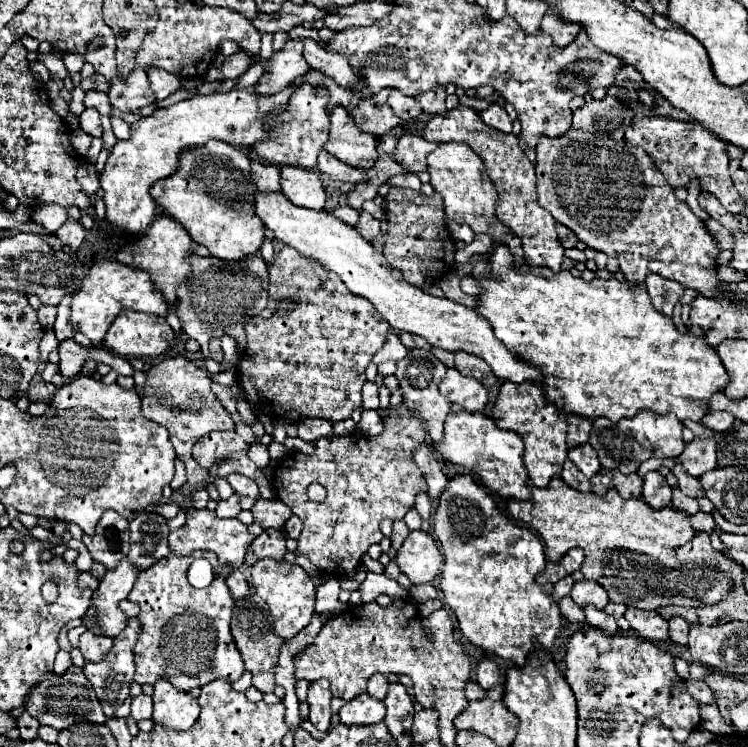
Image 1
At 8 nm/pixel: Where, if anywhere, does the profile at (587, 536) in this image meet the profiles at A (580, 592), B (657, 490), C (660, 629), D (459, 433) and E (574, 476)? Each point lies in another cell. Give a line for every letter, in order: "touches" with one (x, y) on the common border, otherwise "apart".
A: touches (601, 585)
B: touches (651, 506)
C: touches (641, 609)
D: touches (516, 499)
E: touches (574, 488)

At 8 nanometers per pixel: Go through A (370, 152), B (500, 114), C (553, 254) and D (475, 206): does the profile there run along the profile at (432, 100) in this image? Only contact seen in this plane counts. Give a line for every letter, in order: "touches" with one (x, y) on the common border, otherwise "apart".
A: apart
B: apart
C: touches (439, 114)
D: apart

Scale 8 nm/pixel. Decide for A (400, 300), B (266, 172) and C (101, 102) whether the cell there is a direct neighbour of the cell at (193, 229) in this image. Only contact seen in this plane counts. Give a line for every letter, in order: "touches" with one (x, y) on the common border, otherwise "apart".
A: touches (256, 213)
B: touches (251, 175)
C: apart

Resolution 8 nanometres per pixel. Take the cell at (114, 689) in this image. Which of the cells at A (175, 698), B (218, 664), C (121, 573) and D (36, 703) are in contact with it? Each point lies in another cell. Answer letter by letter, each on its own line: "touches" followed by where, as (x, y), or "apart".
A: apart
B: touches (140, 628)
C: touches (125, 626)
D: touches (94, 692)

